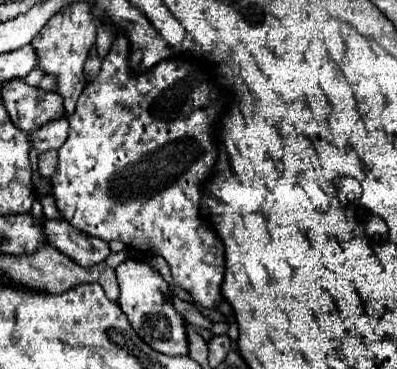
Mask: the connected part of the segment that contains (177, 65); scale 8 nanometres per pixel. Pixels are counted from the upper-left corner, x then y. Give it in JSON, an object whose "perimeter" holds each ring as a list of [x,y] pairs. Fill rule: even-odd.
{"perimeter":[[[119,37],[103,59],[99,75],[83,89],[75,113],[67,117],[69,135],[59,149],[57,173],[49,179],[57,211],[61,219],[91,237],[107,243],[117,239],[129,249],[161,255],[169,263],[175,283],[201,307],[215,309],[223,303],[219,287],[225,273],[225,255],[221,239],[199,215],[199,199],[201,185],[217,161],[215,123],[223,111],[223,95],[211,83],[209,65],[203,61],[169,59],[135,77],[129,73],[127,59],[127,39]]]}

